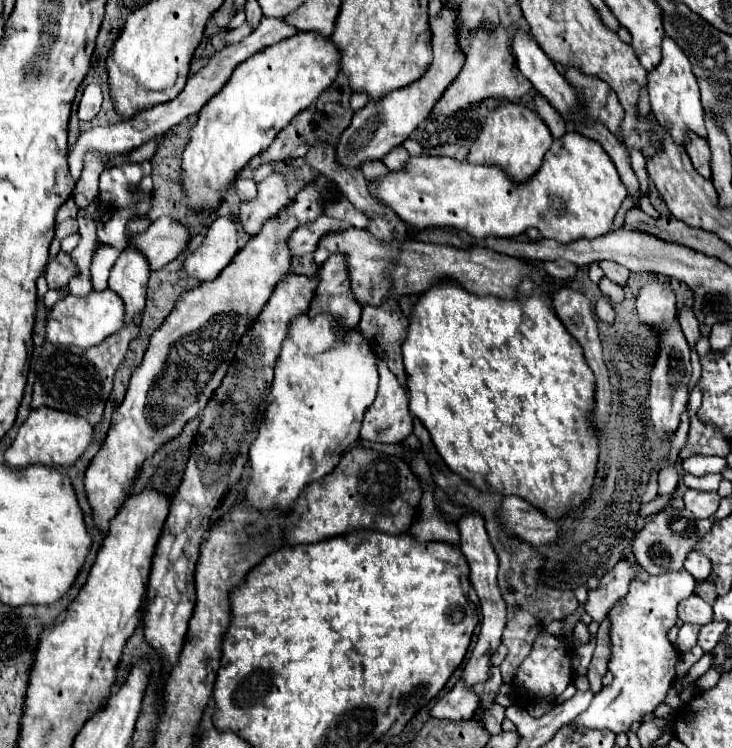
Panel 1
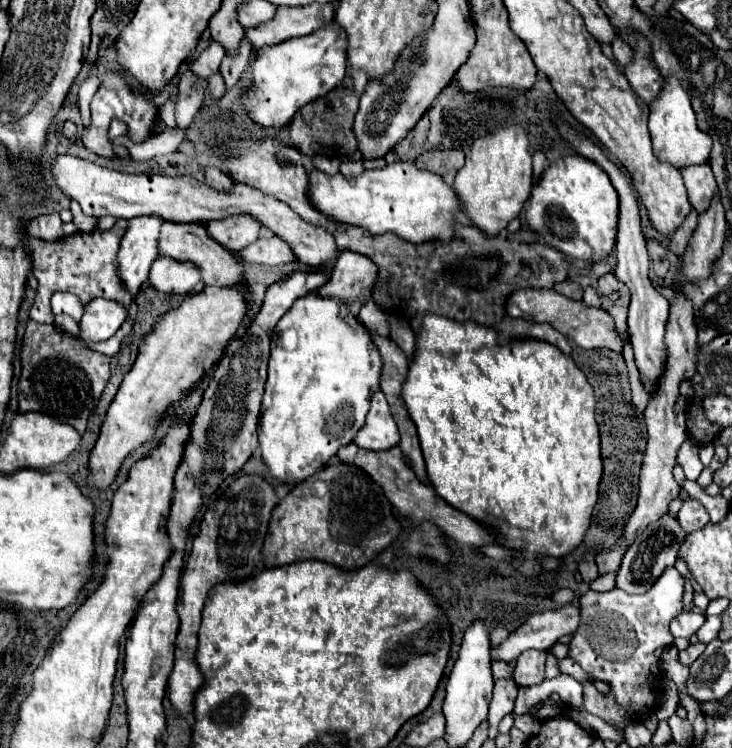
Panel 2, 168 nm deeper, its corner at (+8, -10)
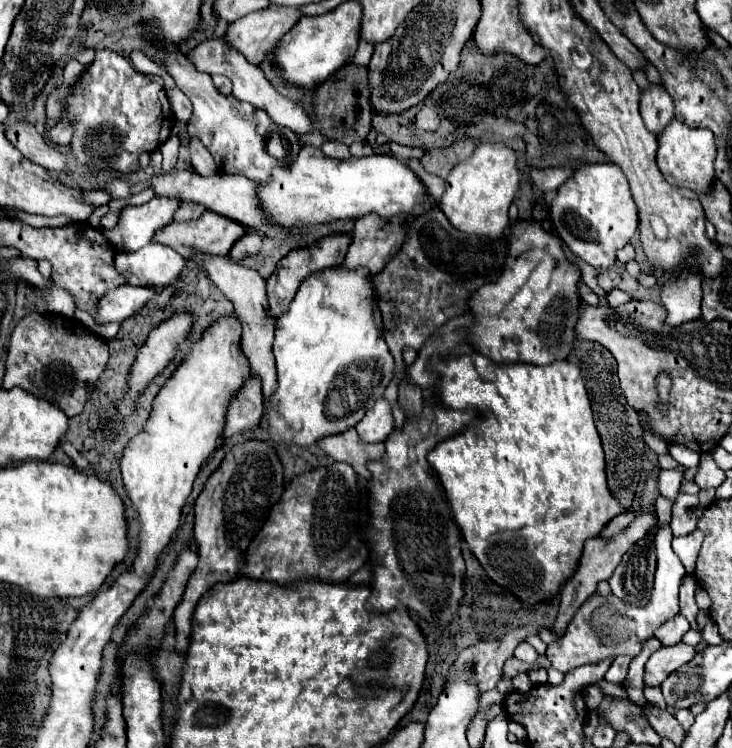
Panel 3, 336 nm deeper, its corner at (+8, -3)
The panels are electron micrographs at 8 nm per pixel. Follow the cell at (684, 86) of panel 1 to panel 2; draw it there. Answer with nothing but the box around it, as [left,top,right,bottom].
[648,78,712,170]

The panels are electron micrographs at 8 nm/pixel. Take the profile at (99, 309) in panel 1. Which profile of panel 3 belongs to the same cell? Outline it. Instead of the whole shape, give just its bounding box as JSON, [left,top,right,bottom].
[98,283,154,323]

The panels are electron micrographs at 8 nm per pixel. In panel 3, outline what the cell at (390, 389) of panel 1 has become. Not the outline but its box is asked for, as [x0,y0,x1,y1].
[356,397,394,443]

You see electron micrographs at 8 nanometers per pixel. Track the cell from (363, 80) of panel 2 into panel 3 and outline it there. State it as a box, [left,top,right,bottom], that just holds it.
[354,41,374,67]

